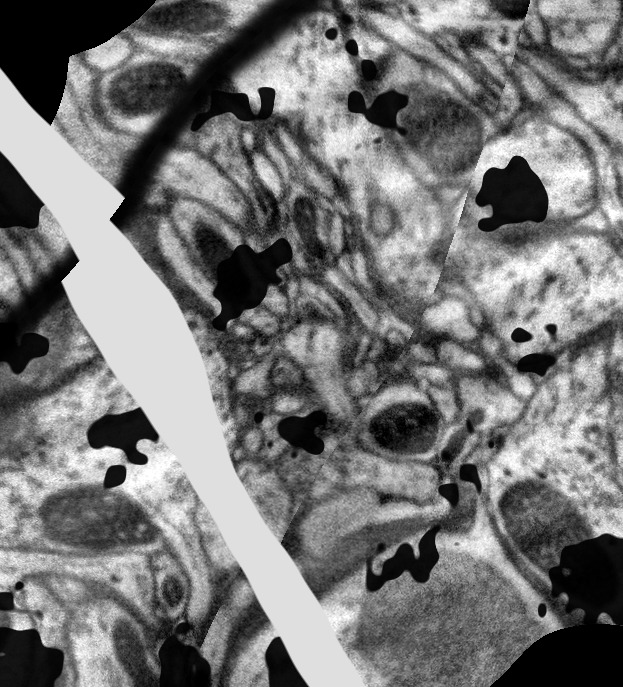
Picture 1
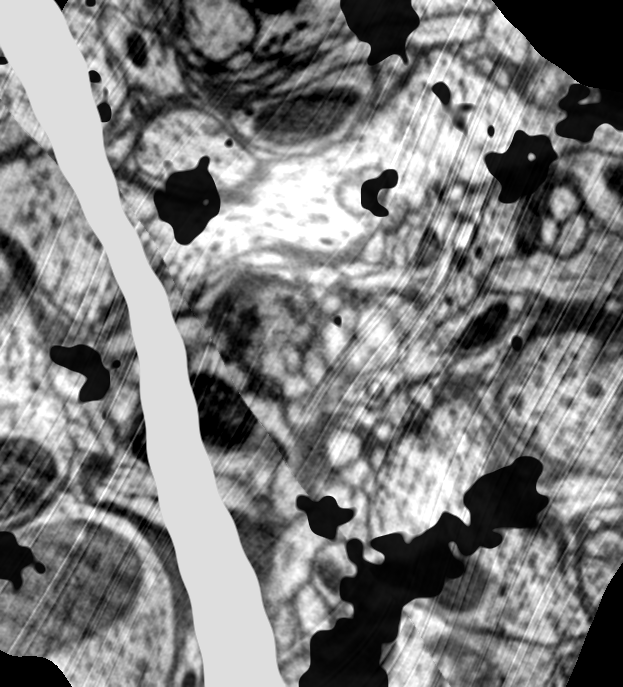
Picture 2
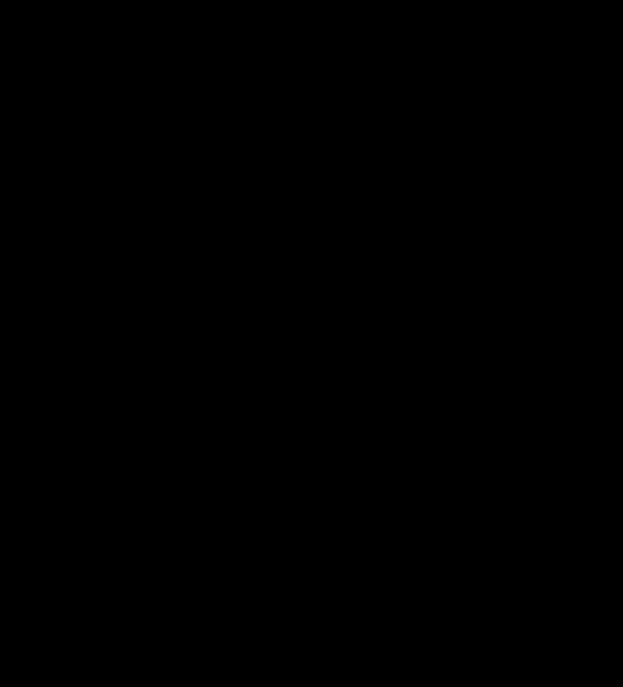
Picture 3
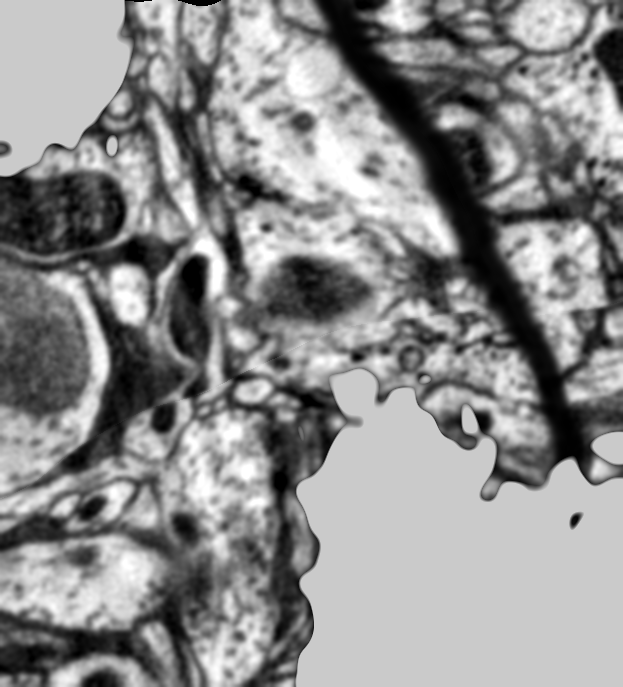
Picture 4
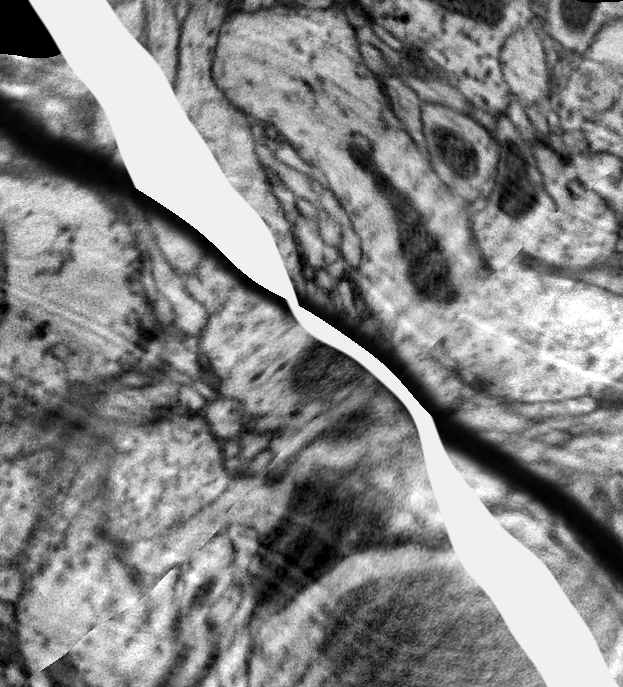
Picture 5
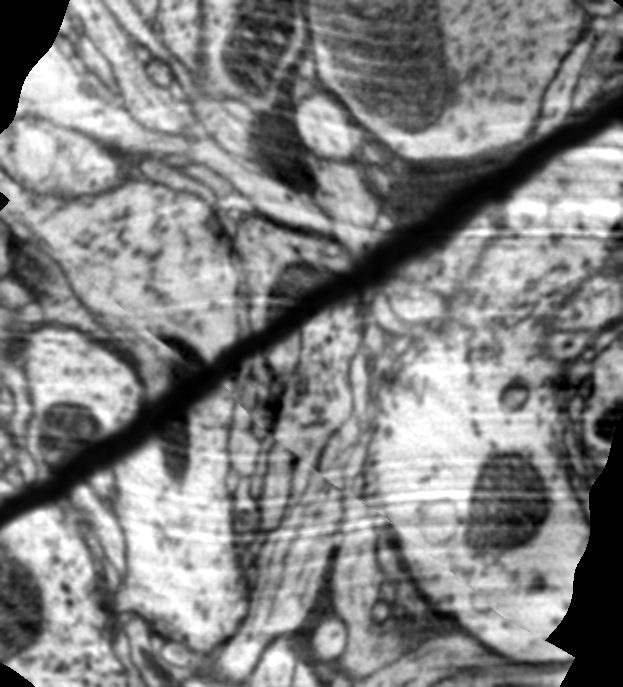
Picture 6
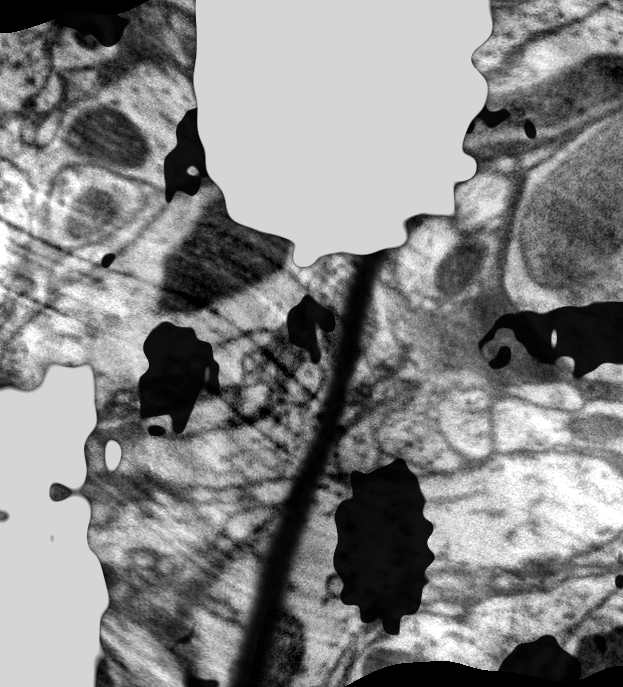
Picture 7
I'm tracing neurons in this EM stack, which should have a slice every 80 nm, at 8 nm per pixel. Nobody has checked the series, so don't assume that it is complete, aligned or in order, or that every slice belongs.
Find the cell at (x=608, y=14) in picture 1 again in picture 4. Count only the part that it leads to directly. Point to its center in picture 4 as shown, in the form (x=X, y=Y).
(x=545, y=20)

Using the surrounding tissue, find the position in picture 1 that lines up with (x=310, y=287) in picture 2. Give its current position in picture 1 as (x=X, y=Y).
(x=386, y=332)

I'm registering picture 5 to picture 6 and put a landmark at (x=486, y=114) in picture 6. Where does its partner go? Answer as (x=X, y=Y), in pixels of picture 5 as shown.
(x=288, y=642)

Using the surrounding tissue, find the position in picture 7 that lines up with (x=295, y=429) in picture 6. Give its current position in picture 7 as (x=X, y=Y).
(x=264, y=435)

